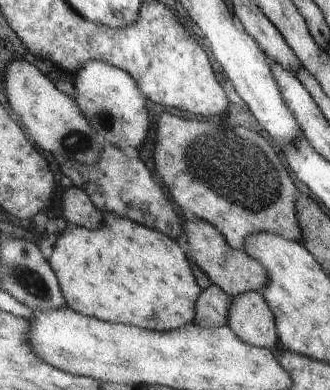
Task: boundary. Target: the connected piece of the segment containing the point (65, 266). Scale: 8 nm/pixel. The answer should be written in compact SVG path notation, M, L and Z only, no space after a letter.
M102 211L102 213L104 219L104 223L101 225L102 229L89 230L84 226L68 224L63 231L58 233L57 240L53 245L52 255L50 255L48 261L58 278L67 305L69 307L72 305L72 309L76 309L78 313L88 313L88 317L100 317L102 321L116 321L116 323L128 323L128 325L140 325L140 327L146 327L146 329L150 329L150 311L152 311L152 329L160 329L160 331L182 327L182 325L186 325L186 323L190 323L192 319L195 319L195 303L202 289L194 277L191 268L192 261L180 248L178 242L168 234L160 233L160 230L130 221L128 218L120 217L114 212Z

